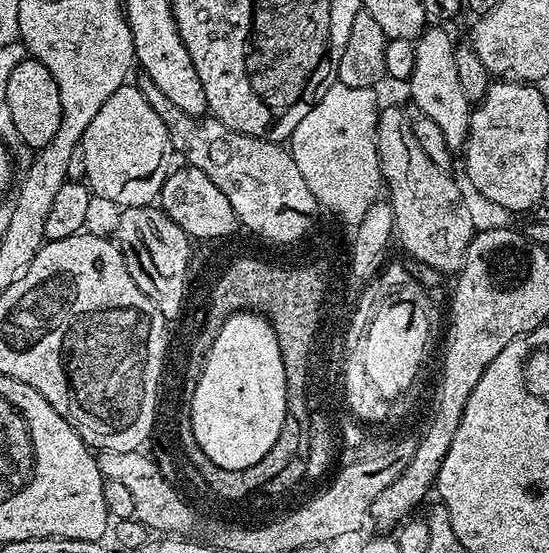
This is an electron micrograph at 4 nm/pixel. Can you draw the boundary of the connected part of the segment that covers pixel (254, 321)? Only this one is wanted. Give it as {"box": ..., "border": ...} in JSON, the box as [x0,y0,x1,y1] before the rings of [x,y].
{"box":[191,310,289,472],"border":[[[251,310],[237,311],[229,316],[213,339],[194,391],[196,401],[191,407],[194,437],[202,453],[206,453],[206,457],[210,457],[214,465],[234,472],[236,469],[255,465],[270,452],[270,447],[277,441],[282,430],[283,419],[289,415],[286,379],[278,337],[275,336],[275,329],[269,320]]]}

